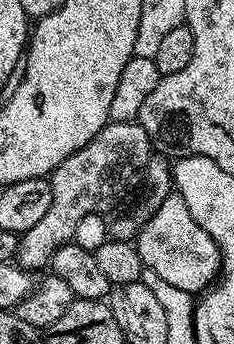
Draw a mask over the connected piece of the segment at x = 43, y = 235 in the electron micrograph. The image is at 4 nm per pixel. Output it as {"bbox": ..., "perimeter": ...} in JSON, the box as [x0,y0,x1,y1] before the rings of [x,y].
{"bbox":[16,120,155,271],"perimeter":[[[110,120],[75,155],[67,155],[59,167],[48,176],[51,183],[51,208],[31,227],[31,231],[20,234],[16,264],[28,271],[36,271],[52,262],[59,247],[70,244],[75,235],[75,227],[87,215],[100,213],[109,215],[116,205],[121,205],[146,180],[148,163],[155,156],[153,142],[147,131],[136,120],[117,122]]]}

